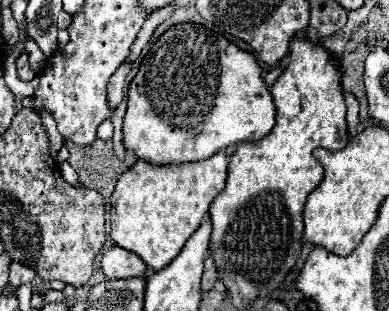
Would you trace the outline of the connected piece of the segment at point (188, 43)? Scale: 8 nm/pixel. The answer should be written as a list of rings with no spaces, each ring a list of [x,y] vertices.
[[[182,22],[182,24],[176,24],[174,28],[168,28],[148,50],[148,54],[142,58],[142,64],[140,64],[140,70],[138,74],[134,76],[134,80],[130,82],[130,88],[128,88],[128,112],[124,116],[124,146],[126,150],[134,152],[138,160],[146,160],[150,164],[156,164],[156,166],[168,166],[168,164],[182,164],[182,162],[198,162],[198,160],[206,160],[210,156],[214,156],[218,150],[224,150],[232,144],[238,144],[238,142],[256,142],[260,138],[264,138],[270,128],[274,126],[274,100],[272,100],[272,94],[262,78],[262,68],[260,64],[256,62],[256,58],[238,48],[236,44],[228,42],[226,38],[218,36],[218,34],[208,34],[208,30],[200,24],[194,24],[194,22]]]

